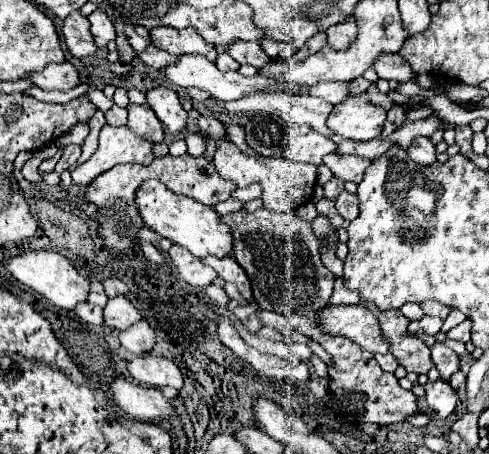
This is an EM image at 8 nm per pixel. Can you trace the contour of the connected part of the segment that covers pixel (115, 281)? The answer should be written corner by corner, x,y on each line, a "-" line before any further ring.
106,278
106,280
102,280
102,286
108,296
118,296
118,294
128,292
128,286
120,278

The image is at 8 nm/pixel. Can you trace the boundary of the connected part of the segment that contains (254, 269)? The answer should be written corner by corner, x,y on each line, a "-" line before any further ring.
256,210
256,212
234,212
220,218
232,234
232,256
234,260
246,270
250,282
254,300
260,304
262,310
274,310
280,314
316,314
320,306
326,306
332,296
334,286
334,274
322,264
318,254
320,240
312,234
310,222
300,220
296,214
278,214
268,210

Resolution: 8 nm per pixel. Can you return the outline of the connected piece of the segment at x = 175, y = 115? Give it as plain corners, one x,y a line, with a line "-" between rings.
154,88
146,92
148,106
156,112
158,120
164,124
164,128
172,134
178,136
186,128
186,110
182,108
178,94
170,88

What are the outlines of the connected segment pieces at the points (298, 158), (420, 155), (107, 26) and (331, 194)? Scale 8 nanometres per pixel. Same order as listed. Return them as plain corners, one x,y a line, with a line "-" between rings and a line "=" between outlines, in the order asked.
308,132
304,136
296,136
290,146
284,152
284,158
294,160
294,162
310,162
310,164
320,164
322,156
334,152
336,142
328,136
322,136
318,132
=
414,138
414,142
408,146
408,156
418,164
434,164
436,162
436,146
430,138
=
96,10
88,16
90,20
90,32
94,36
94,42
98,48
104,48
108,42
112,42
116,38
116,32
114,32
114,26
110,22
110,18
102,12
102,10
=
332,178
332,180
326,182
322,188
324,188
324,198
334,202
334,200
338,198
338,194
344,190
344,182
340,182
338,178

